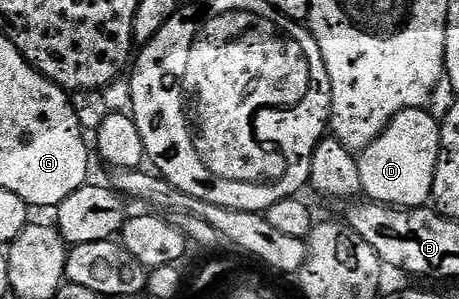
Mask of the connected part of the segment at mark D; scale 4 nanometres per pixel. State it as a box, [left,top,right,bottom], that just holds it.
[358,108,441,208]

